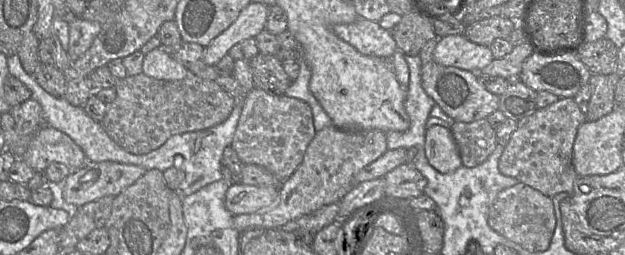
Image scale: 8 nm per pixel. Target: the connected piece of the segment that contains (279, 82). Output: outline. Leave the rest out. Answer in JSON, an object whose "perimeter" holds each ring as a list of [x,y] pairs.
{"perimeter":[[[258,53],[249,63],[255,88],[264,90],[268,94],[284,95],[292,80],[276,56]]]}

